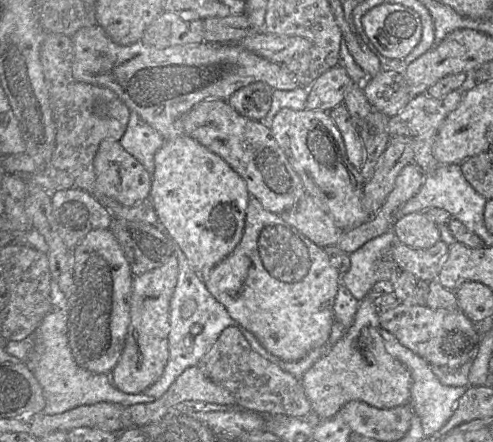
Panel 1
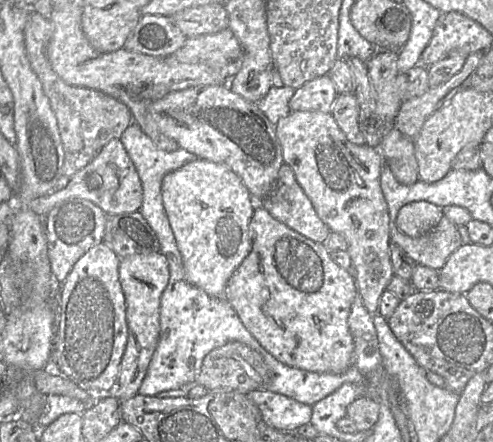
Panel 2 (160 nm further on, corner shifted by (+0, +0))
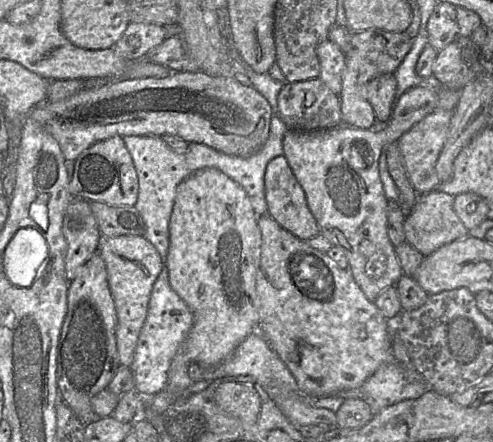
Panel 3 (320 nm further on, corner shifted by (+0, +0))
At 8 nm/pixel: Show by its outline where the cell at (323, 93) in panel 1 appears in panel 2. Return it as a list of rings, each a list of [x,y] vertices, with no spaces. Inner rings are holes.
[[[328,74],[306,82],[296,89],[289,101],[292,111],[320,111],[330,113],[338,96],[335,85]]]

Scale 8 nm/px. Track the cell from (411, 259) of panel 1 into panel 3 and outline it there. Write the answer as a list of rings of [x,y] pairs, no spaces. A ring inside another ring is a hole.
[[[432,190],[424,195],[419,195],[411,210],[407,211],[403,225],[405,240],[424,257],[441,246],[468,235],[468,230],[454,212],[453,202],[454,196],[439,190]]]

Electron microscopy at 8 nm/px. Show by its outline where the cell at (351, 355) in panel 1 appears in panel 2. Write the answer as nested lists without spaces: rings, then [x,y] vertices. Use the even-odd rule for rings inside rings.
[[[292,111],[278,121],[275,131],[282,149],[283,161],[294,172],[298,184],[311,201],[318,217],[331,232],[345,237],[348,243],[346,252],[351,259],[351,271],[356,281],[358,295],[370,314],[378,314],[380,298],[394,277],[390,259],[389,213],[380,184],[383,156],[379,148],[351,143],[333,116],[320,111]]]

